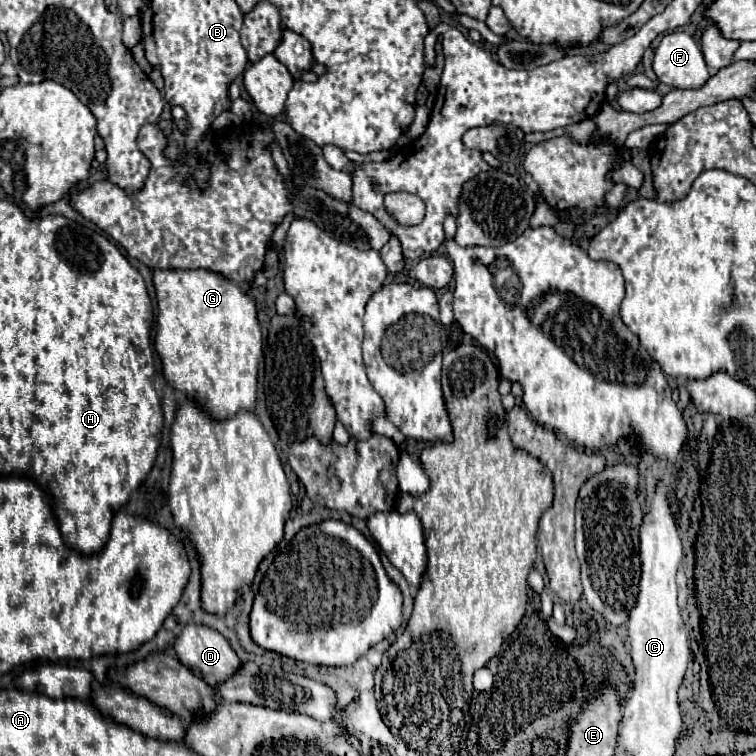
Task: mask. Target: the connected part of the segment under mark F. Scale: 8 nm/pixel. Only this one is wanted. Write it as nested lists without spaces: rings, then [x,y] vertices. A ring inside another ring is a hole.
[[[685,31],[667,33],[655,49],[653,71],[669,87],[695,89],[709,79],[699,43]]]

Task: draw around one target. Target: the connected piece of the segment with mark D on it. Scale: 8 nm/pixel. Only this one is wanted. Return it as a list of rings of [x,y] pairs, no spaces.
[[[187,623],[185,629],[181,631],[181,635],[177,635],[173,649],[175,649],[179,661],[183,661],[183,665],[187,665],[187,669],[191,669],[195,675],[203,677],[203,681],[207,681],[211,687],[215,683],[225,681],[239,667],[239,657],[231,649],[229,641],[221,633],[217,633],[215,629],[209,629],[205,625]]]

